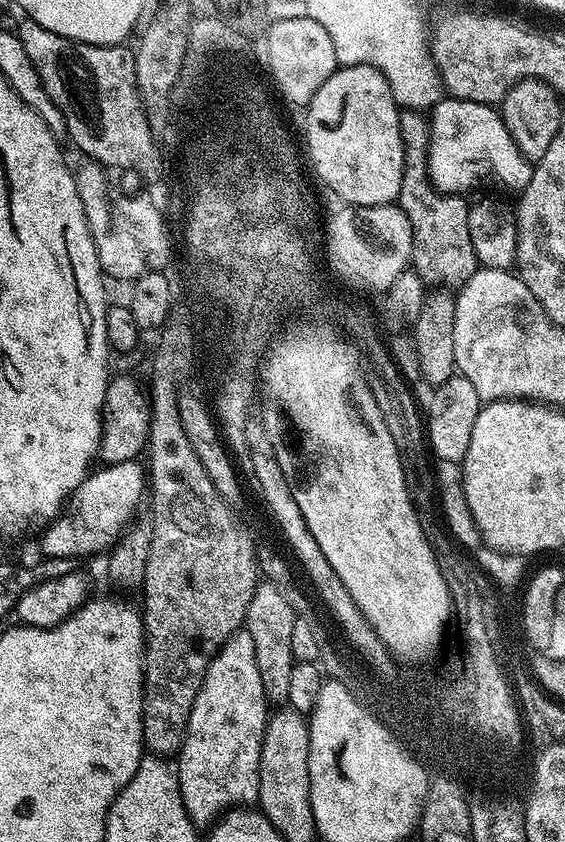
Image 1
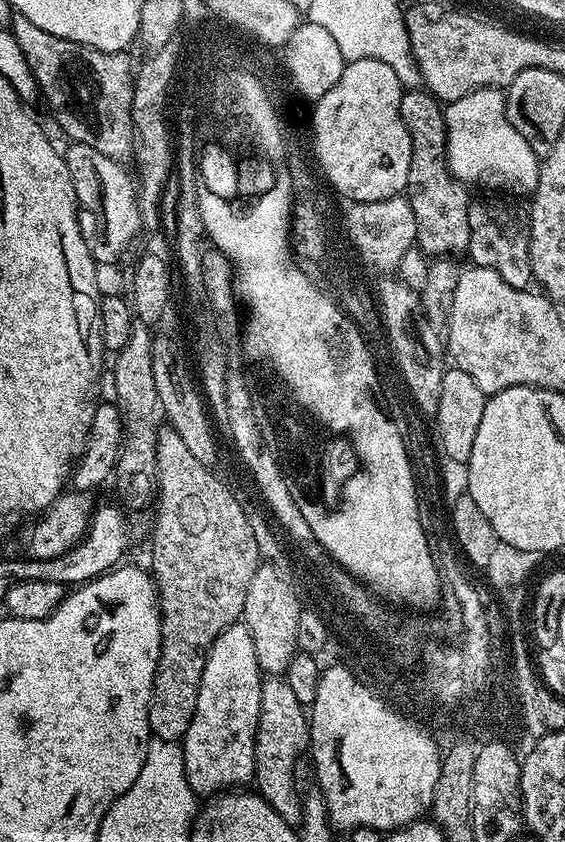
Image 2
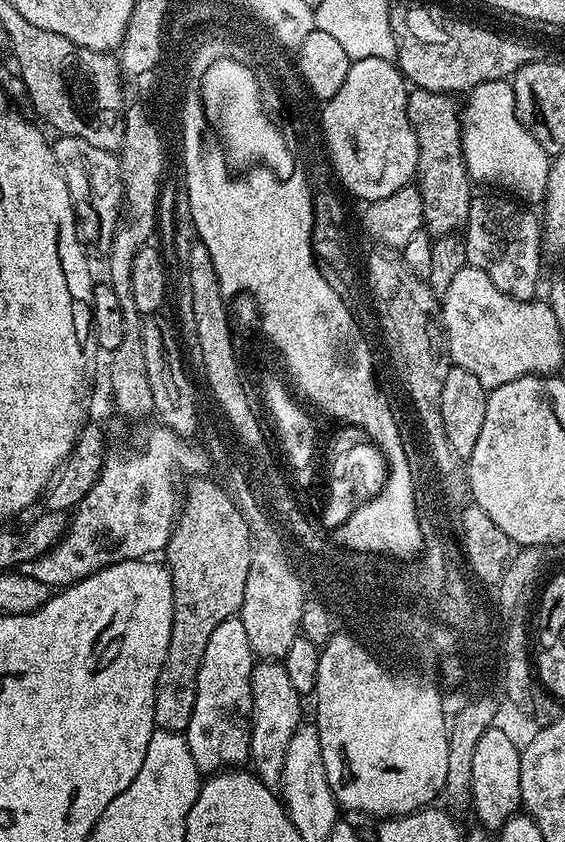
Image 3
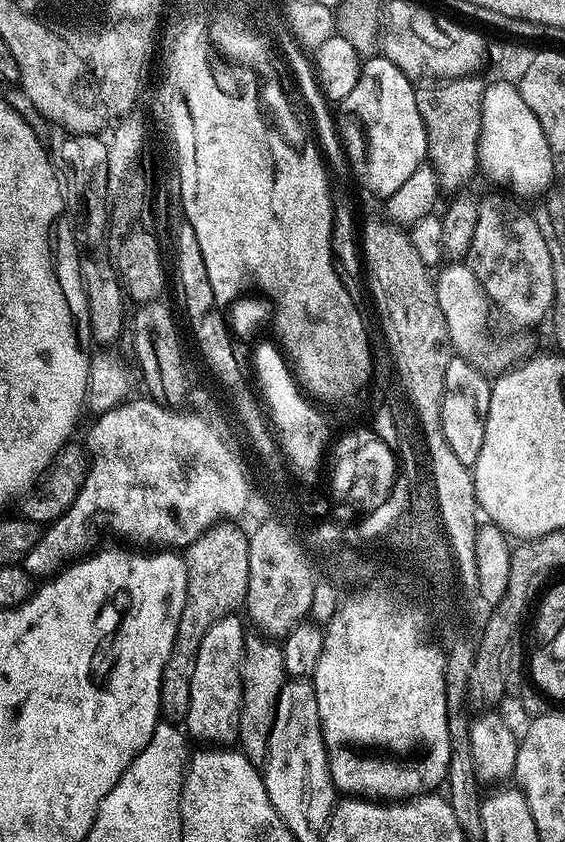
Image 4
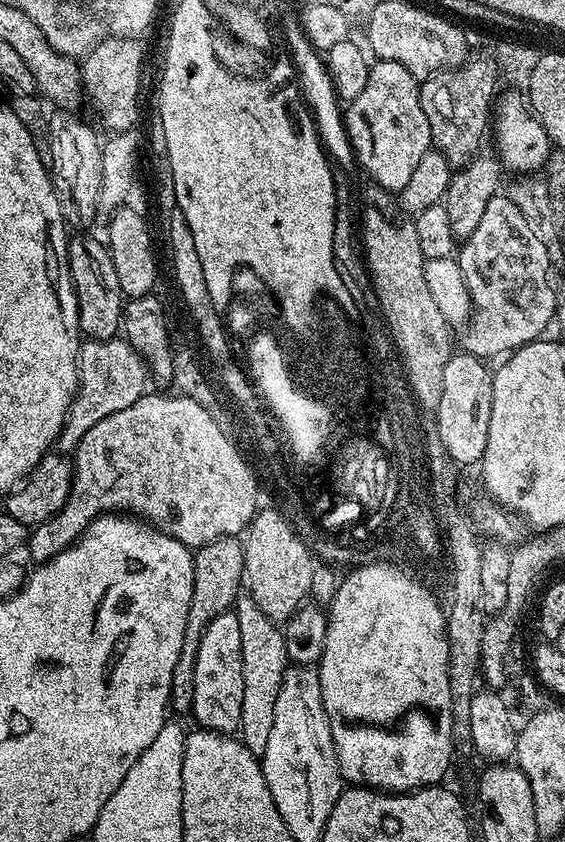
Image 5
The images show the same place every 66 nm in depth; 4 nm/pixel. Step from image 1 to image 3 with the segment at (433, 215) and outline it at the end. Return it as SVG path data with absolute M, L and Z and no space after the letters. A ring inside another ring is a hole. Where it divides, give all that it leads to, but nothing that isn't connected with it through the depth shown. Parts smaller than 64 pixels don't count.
M413 87L406 102L410 126L418 138L418 166L414 184L420 189L424 228L433 238L455 233L467 225L474 195L474 184L462 150L462 108L456 100L455 95L446 92Z

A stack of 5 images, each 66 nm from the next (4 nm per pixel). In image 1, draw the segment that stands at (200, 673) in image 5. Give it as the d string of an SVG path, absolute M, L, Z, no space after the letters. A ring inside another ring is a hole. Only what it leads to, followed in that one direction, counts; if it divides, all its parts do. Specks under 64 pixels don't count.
M241 630L220 647L210 662L204 675L198 698L194 698L194 710L190 710L190 722L184 735L184 745L180 747L175 761L176 776L180 779L180 789L188 816L197 826L211 825L221 814L233 806L252 806L259 801L258 782L260 781L260 755L264 728L270 715L269 701L262 686L255 662L254 641L250 634Z

